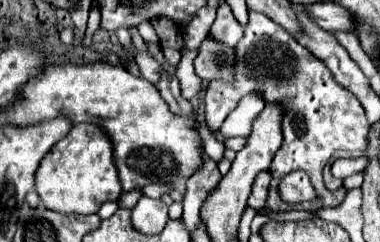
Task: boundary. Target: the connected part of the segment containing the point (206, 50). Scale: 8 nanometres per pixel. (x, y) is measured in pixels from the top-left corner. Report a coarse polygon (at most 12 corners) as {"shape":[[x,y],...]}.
{"shape":[[212,41],[200,45],[194,61],[204,81],[232,79],[232,47]]}

